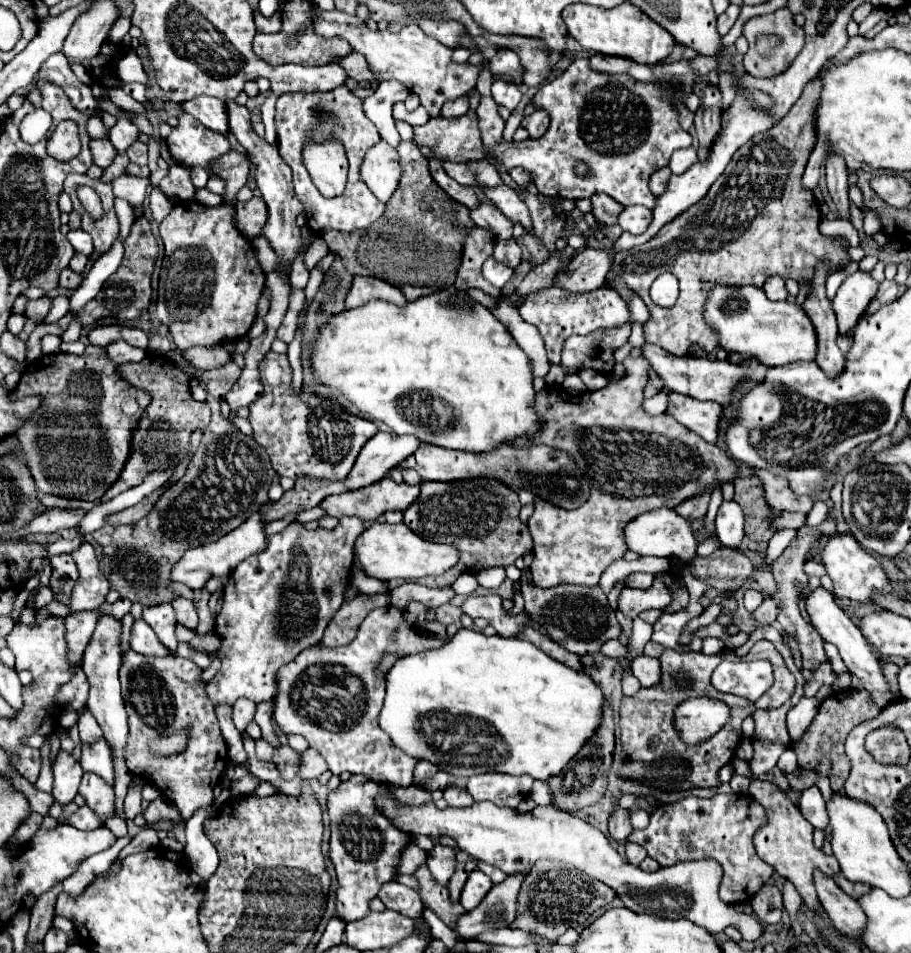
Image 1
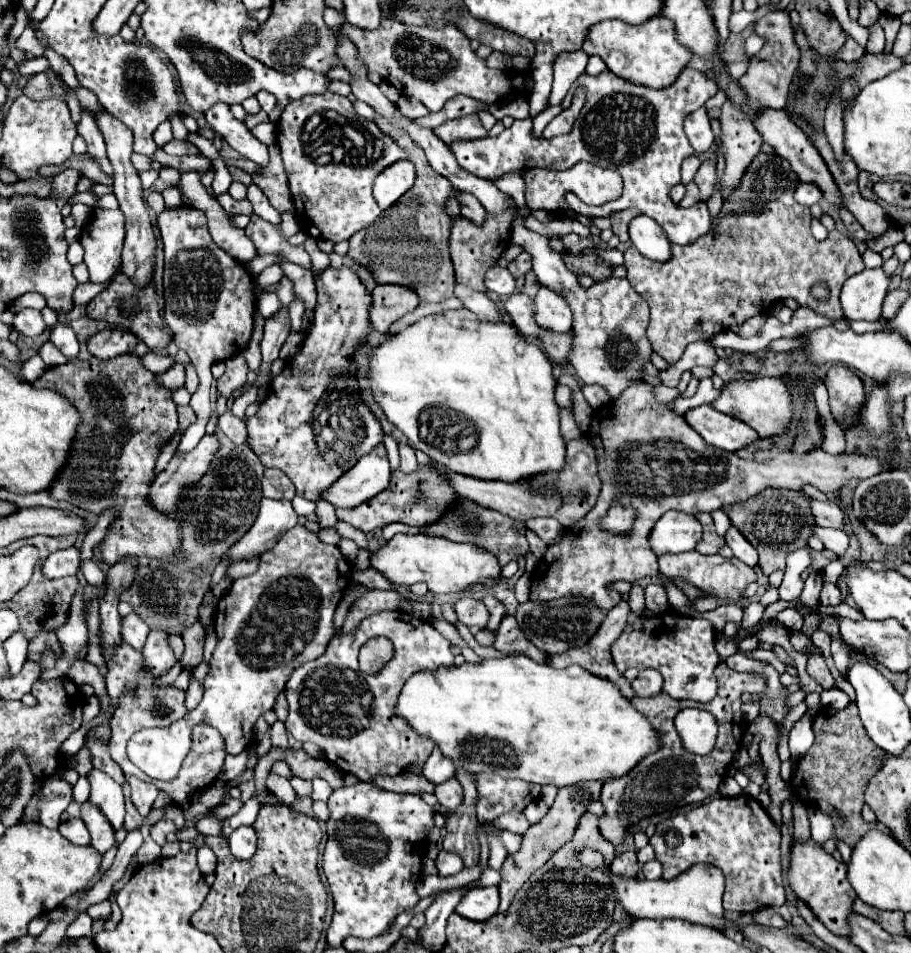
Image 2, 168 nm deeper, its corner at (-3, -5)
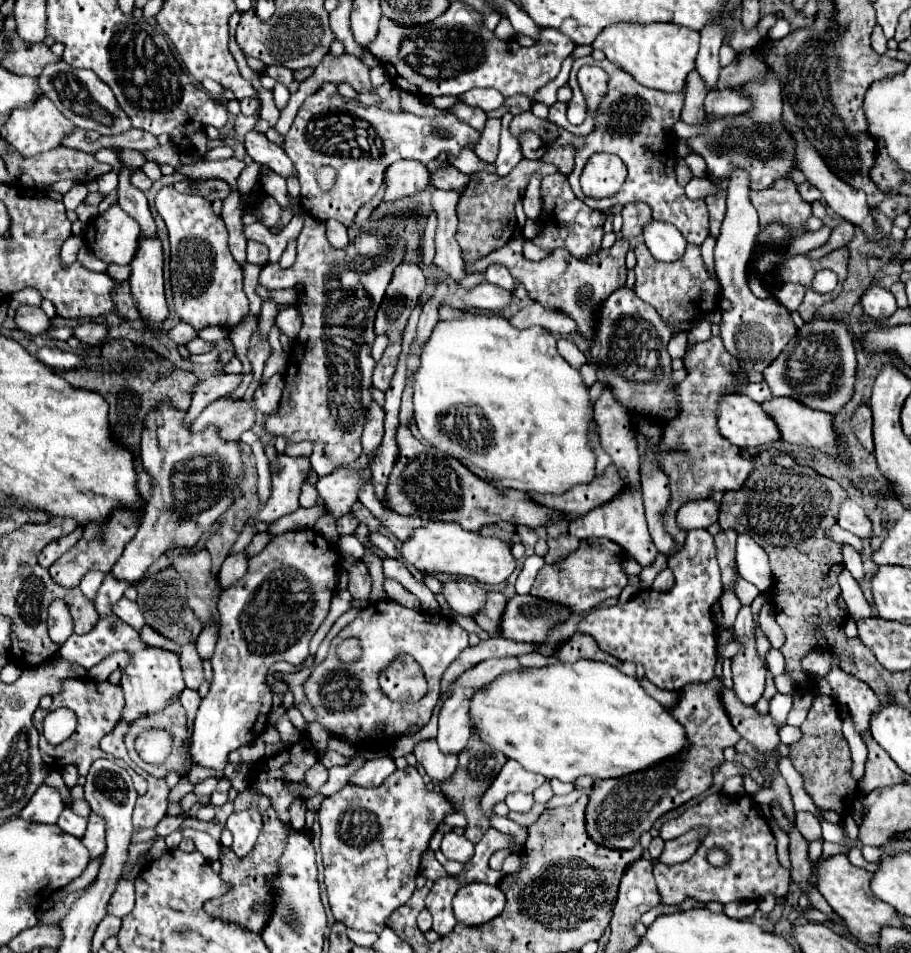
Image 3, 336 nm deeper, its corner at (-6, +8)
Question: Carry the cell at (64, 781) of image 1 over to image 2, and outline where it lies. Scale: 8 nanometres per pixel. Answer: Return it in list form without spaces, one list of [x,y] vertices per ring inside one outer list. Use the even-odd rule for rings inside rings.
[[[47,779],[41,787],[41,797],[37,803],[37,821],[49,829],[57,829],[61,813],[71,801],[71,785],[67,785],[63,779]]]

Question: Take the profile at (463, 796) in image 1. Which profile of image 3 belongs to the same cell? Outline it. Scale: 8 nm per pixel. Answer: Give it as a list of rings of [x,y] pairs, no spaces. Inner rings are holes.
[[[424,740],[418,742],[414,748],[414,756],[418,760],[418,764],[424,766],[426,774],[434,780],[448,780],[452,778],[456,766],[458,766],[458,756],[454,754],[440,754],[436,740]]]

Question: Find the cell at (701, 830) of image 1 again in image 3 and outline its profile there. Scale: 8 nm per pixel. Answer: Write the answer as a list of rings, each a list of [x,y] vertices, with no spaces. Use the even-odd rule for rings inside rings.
[[[722,792],[708,794],[700,804],[694,804],[682,816],[668,820],[660,826],[660,838],[670,840],[686,834],[688,830],[708,828],[708,834],[696,848],[694,856],[682,864],[666,866],[654,864],[654,878],[662,896],[662,902],[674,906],[684,898],[696,898],[700,902],[736,902],[748,900],[756,902],[766,894],[774,894],[778,900],[788,894],[790,886],[790,872],[778,862],[776,858],[776,840],[772,836],[768,820],[758,812],[760,806],[754,802],[752,796],[744,794],[738,798],[726,796]],[[712,848],[720,848],[728,854],[728,862],[720,868],[708,862],[708,852]]]

